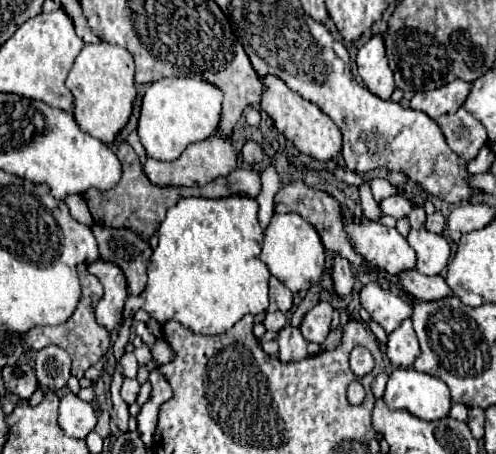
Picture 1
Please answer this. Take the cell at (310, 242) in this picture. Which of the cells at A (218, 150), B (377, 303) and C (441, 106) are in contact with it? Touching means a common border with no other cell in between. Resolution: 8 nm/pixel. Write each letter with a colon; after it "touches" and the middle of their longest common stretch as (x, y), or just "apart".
A: apart
B: apart
C: apart

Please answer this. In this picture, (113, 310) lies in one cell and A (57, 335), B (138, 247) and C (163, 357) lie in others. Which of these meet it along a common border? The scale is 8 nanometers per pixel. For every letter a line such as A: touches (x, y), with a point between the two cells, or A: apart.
A: touches (98, 300)
B: touches (119, 269)
C: apart

